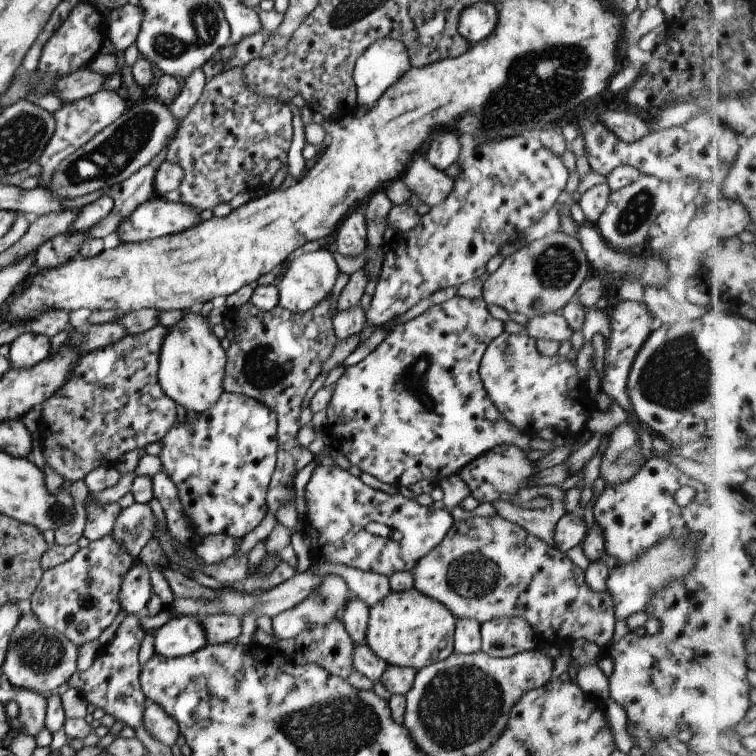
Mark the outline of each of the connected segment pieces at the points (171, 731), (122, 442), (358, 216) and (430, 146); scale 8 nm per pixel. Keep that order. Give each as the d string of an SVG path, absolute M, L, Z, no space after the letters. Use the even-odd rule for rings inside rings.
M149 702L149 705L145 707L142 724L152 738L156 738L158 742L170 748L176 744L180 735L178 723L175 718L172 718L172 715L166 714L162 706L152 702Z
M160 325L146 332L128 335L114 344L109 344L80 358L74 366L68 382L42 404L41 419L46 424L46 440L43 446L43 457L52 470L57 471L68 485L86 475L99 466L115 467L122 456L132 450L146 448L172 430L177 423L176 403L160 386L158 369L162 342L168 336L168 328Z
M359 206L343 219L332 238L337 241L337 251L340 254L357 257L366 249L366 236L366 219L362 206Z
M440 130L438 136L432 134L432 138L425 146L423 153L438 170L445 172L452 164L456 163L460 156L460 142L454 132Z

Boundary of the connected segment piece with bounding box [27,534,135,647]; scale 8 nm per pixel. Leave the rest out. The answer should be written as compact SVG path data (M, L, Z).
M106 534L80 548L68 562L43 571L27 605L42 625L64 634L72 644L81 647L86 642L94 642L121 610L119 592L134 561L128 550L116 542L114 534Z

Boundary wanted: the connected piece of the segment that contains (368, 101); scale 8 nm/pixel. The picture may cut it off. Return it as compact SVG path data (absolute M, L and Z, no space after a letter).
M390 38L372 42L356 60L353 70L358 106L372 106L410 68L408 50L402 42Z

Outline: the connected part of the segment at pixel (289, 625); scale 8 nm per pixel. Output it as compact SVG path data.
M326 575L320 588L306 602L272 618L274 640L295 638L315 624L327 624L334 616L340 617L351 596L344 578Z

